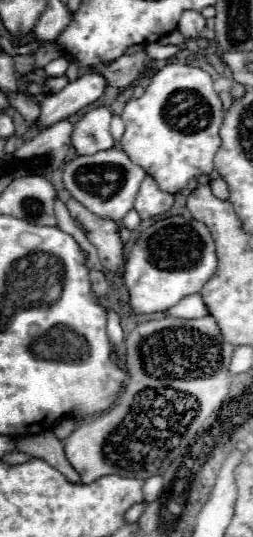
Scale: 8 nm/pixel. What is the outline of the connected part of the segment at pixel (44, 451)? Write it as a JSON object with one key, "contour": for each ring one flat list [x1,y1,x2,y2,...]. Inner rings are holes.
{"contour":[[52,431,30,435,30,437,20,437,20,439,16,439,16,449,30,457,44,459,48,465,58,469,70,483,80,483,78,473,72,469,72,465,68,463,66,455,64,455,62,441]]}

